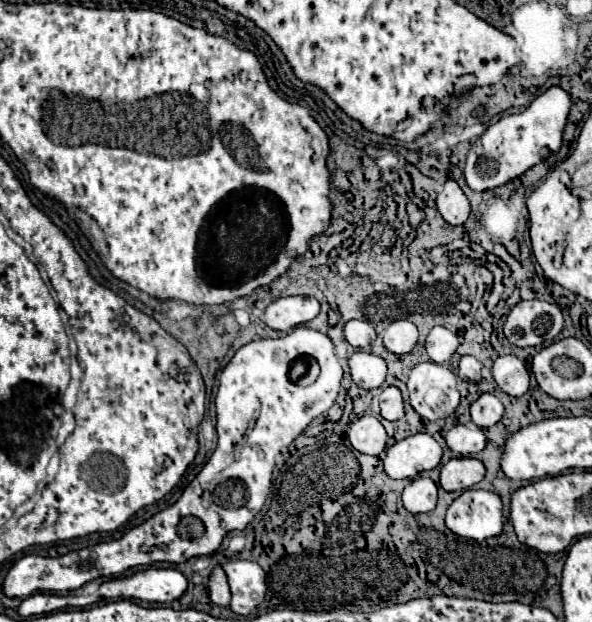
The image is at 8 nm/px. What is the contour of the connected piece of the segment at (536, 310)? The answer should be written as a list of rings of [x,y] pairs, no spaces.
[[[547,301],[517,303],[503,325],[505,337],[517,347],[549,345],[563,329],[563,313],[557,305]]]

